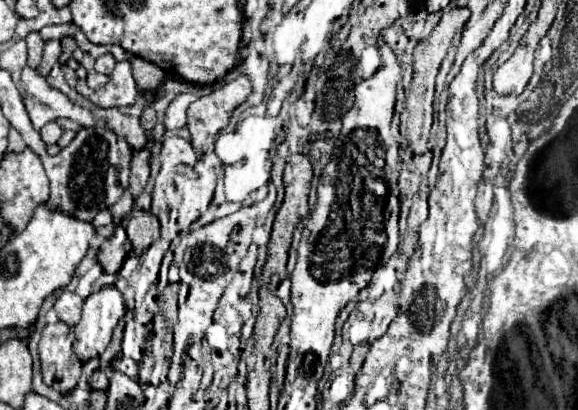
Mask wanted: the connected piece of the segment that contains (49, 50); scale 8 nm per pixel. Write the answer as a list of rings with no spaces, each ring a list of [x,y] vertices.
[[[48,40],[46,48],[44,48],[44,58],[42,58],[42,64],[40,64],[38,72],[42,76],[46,76],[52,70],[52,66],[56,64],[58,56],[60,56],[60,40]]]

